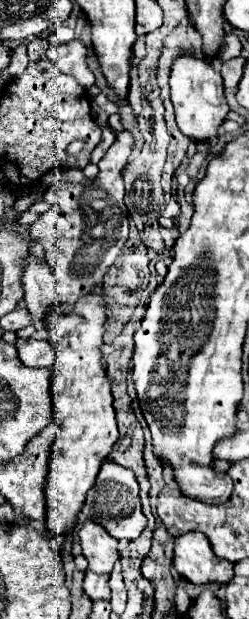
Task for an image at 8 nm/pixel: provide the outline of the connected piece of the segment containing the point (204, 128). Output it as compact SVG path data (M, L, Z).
M185 54L173 62L171 68L171 102L175 106L175 118L179 130L191 138L193 142L213 142L219 138L217 128L223 124L229 106L223 94L223 78L215 72L213 64L205 58L195 58L193 54Z

